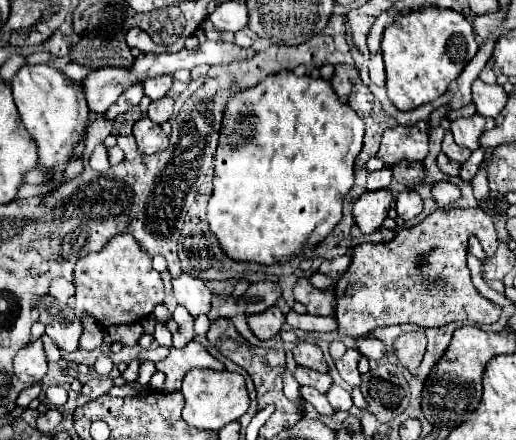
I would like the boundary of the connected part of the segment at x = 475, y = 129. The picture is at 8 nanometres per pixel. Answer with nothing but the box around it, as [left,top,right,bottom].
[451,114,489,150]

